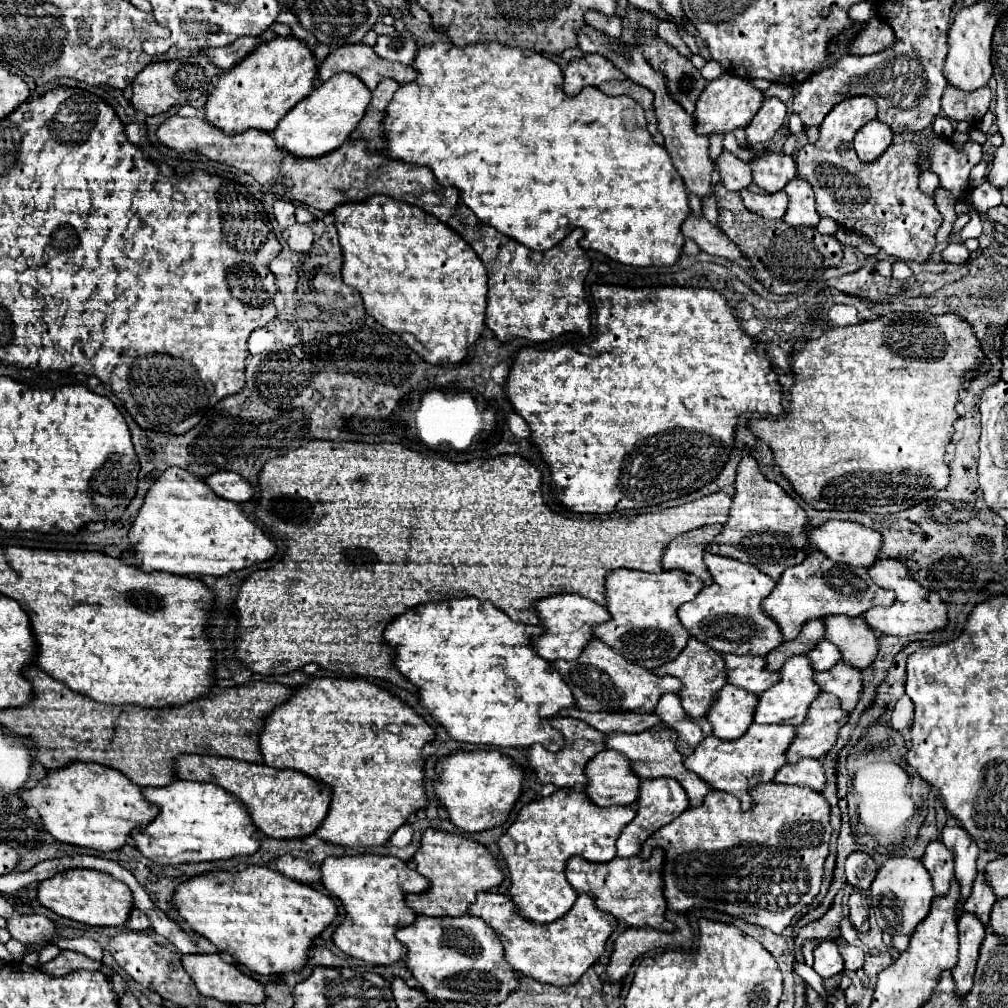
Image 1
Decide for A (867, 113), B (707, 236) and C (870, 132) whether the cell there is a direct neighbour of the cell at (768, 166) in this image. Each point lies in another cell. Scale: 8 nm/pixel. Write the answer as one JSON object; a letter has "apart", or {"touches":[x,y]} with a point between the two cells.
{"A":{"touches":[796,168]},"B":"apart","C":"apart"}

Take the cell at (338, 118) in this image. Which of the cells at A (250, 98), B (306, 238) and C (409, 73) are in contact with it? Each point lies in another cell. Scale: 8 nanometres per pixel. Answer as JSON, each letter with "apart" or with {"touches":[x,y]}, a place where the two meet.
{"A":{"touches":[295,104]},"B":"apart","C":{"touches":[352,74]}}

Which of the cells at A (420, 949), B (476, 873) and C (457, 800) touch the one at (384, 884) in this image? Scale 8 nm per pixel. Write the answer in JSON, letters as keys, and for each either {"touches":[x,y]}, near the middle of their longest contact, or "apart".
{"A":{"touches":[400,940]},"B":{"touches":[416,892]},"C":"apart"}

